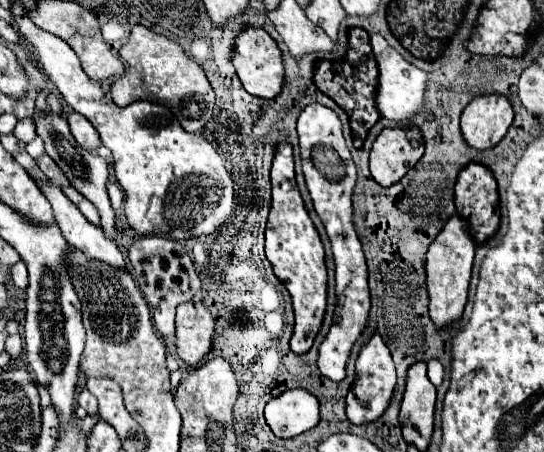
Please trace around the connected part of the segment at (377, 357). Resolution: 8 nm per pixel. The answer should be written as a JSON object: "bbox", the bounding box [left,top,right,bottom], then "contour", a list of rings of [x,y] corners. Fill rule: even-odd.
{"bbox":[346,331,396,425],"contour":[[[374,331],[372,339],[360,349],[358,359],[356,359],[356,379],[346,395],[346,417],[350,423],[354,425],[362,425],[362,423],[370,423],[376,421],[388,407],[388,401],[392,397],[396,385],[396,369],[394,369],[394,361],[390,357],[390,351],[386,347],[386,343],[382,341],[380,333]]]}

